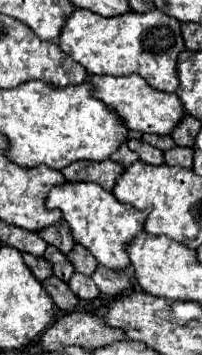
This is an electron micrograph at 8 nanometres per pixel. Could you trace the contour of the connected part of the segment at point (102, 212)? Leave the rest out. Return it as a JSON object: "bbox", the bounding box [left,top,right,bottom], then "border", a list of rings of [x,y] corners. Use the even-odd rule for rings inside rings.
{"bbox":[46,183,146,271],"border":[[[66,183],[62,187],[54,187],[46,197],[46,205],[62,211],[62,217],[70,225],[76,243],[84,245],[100,265],[114,271],[124,271],[130,265],[126,247],[138,233],[144,231],[146,213],[134,209],[132,205],[120,203],[112,193],[90,183]]]}

